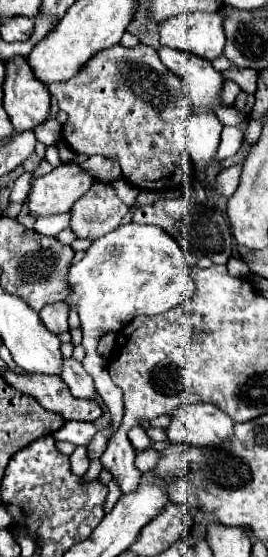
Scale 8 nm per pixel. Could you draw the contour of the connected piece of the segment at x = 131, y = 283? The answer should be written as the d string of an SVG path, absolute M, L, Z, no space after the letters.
M126 223L96 239L86 251L84 259L70 267L68 287L70 295L64 299L64 303L68 305L68 309L76 309L80 317L82 347L86 349L82 365L94 377L98 395L102 397L110 413L110 441L114 431L118 431L118 427L122 425L124 399L122 389L112 383L106 371L106 361L96 353L98 339L108 331L120 331L138 315L158 315L184 303L194 295L196 283L190 277L184 251L168 233L164 233L164 229L156 225Z

